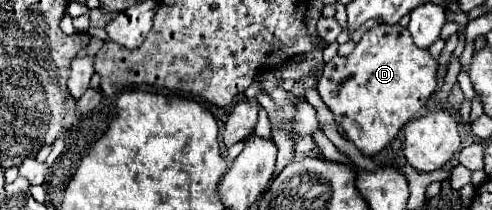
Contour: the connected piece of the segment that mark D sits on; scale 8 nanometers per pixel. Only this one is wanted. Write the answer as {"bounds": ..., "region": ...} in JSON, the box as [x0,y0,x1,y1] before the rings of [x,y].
{"bounds":[317,24,439,156],"region":[[[377,24],[363,34],[349,56],[335,56],[323,68],[317,90],[347,138],[365,156],[373,156],[381,152],[431,98],[437,88],[437,66],[439,62],[429,50],[415,46],[407,28],[401,24]]]}

